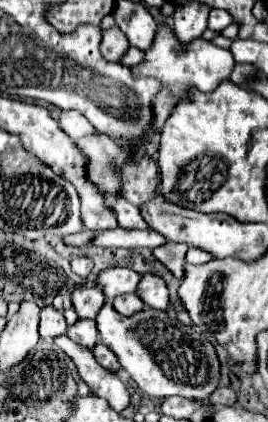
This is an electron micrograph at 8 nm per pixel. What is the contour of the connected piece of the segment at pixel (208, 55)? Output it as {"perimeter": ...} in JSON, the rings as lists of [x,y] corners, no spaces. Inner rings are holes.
{"perimeter":[[[166,25],[158,27],[156,39],[154,39],[152,47],[146,53],[146,61],[132,67],[134,75],[156,77],[156,79],[160,79],[164,83],[164,89],[154,99],[154,127],[156,129],[162,129],[162,125],[168,119],[170,111],[180,103],[180,99],[186,97],[186,91],[198,89],[200,93],[210,93],[224,79],[230,77],[232,69],[234,69],[234,57],[232,57],[232,53],[228,49],[216,47],[210,41],[204,41],[204,39],[196,39],[190,45],[180,45],[176,41],[176,37],[174,37],[174,31],[168,29]],[[174,49],[182,49],[184,53],[178,55],[178,53],[174,53]]]}

